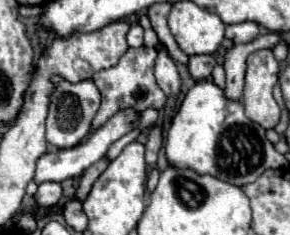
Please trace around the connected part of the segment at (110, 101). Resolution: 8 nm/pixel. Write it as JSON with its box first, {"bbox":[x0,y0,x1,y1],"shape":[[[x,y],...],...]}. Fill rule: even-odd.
{"bbox":[93,47,165,129],"shape":[[[139,47],[139,49],[129,49],[115,67],[101,69],[93,75],[93,83],[101,91],[101,107],[93,119],[93,129],[99,129],[101,125],[107,123],[115,113],[125,111],[125,109],[135,109],[137,113],[143,113],[147,107],[153,109],[163,109],[165,105],[165,93],[159,89],[155,77],[153,77],[153,63],[155,63],[157,51],[151,47]]]}

